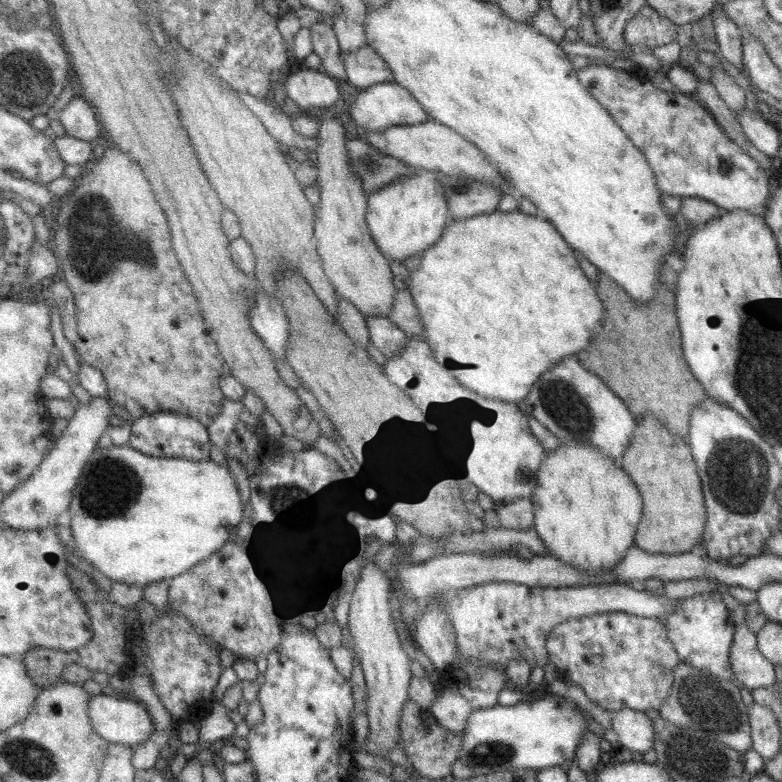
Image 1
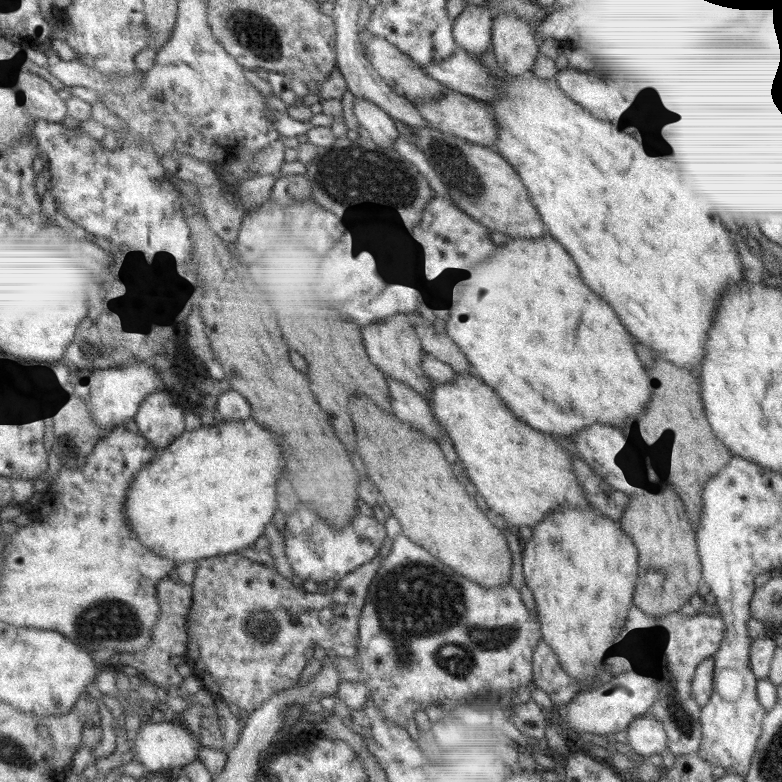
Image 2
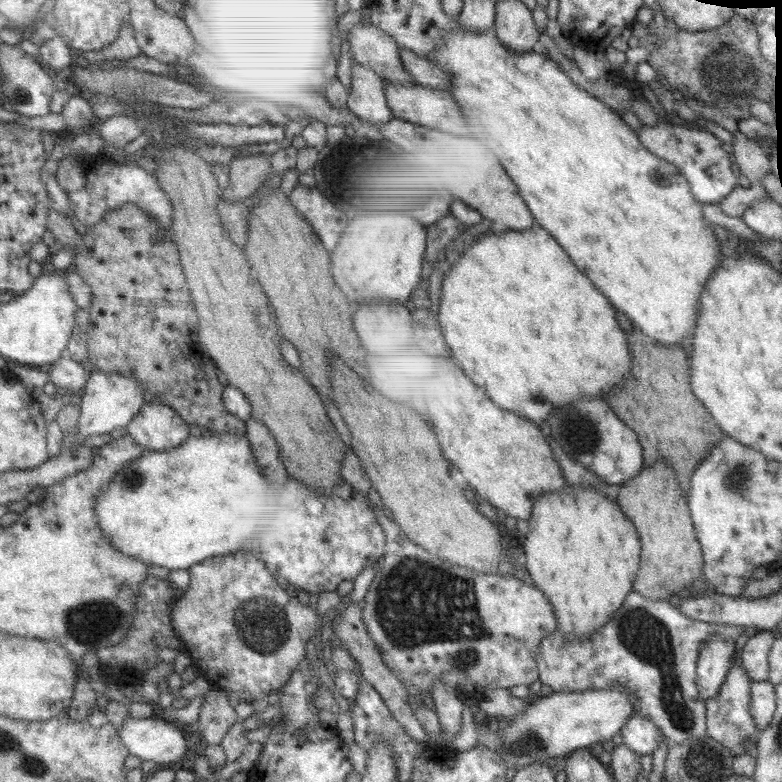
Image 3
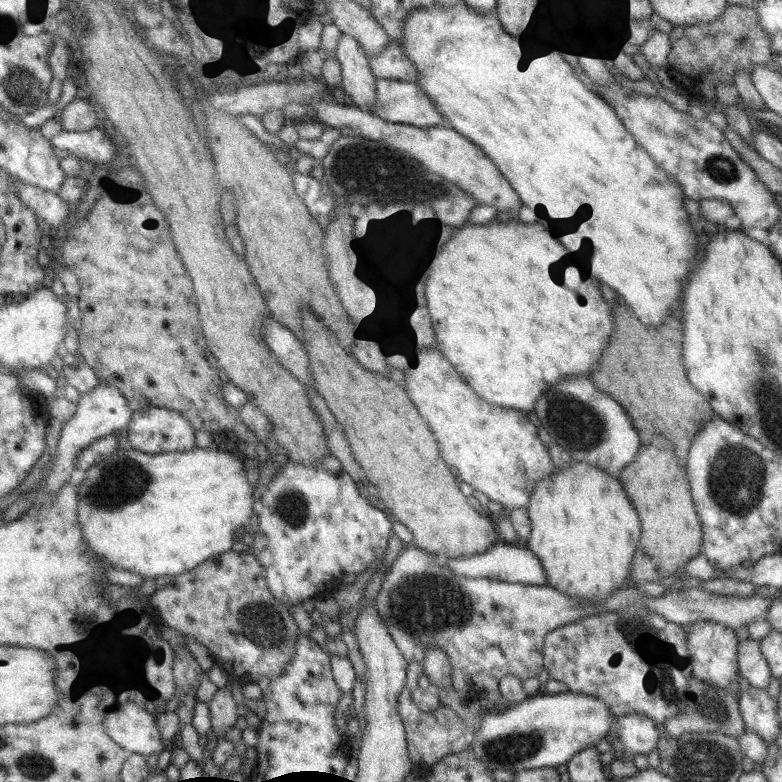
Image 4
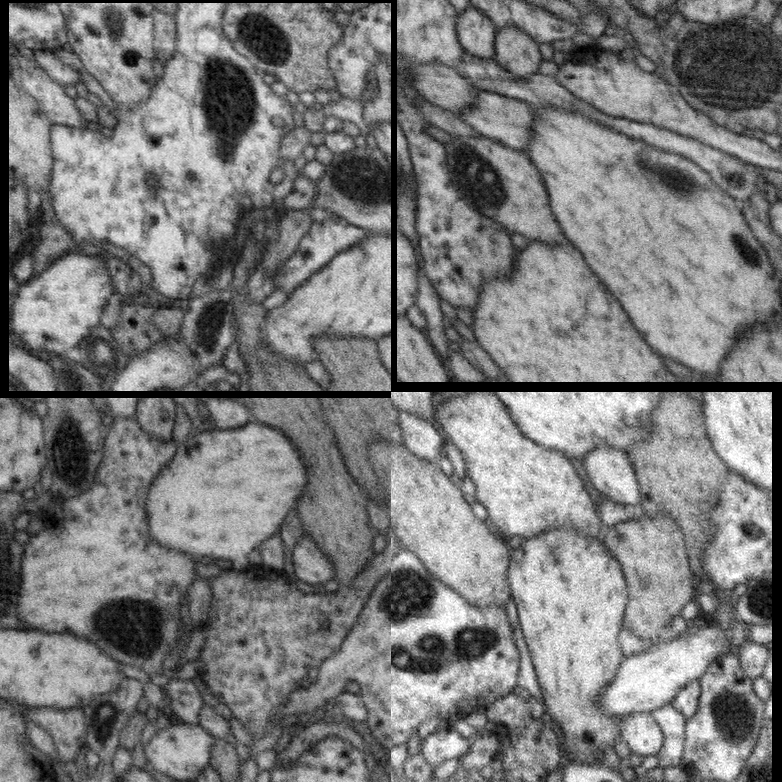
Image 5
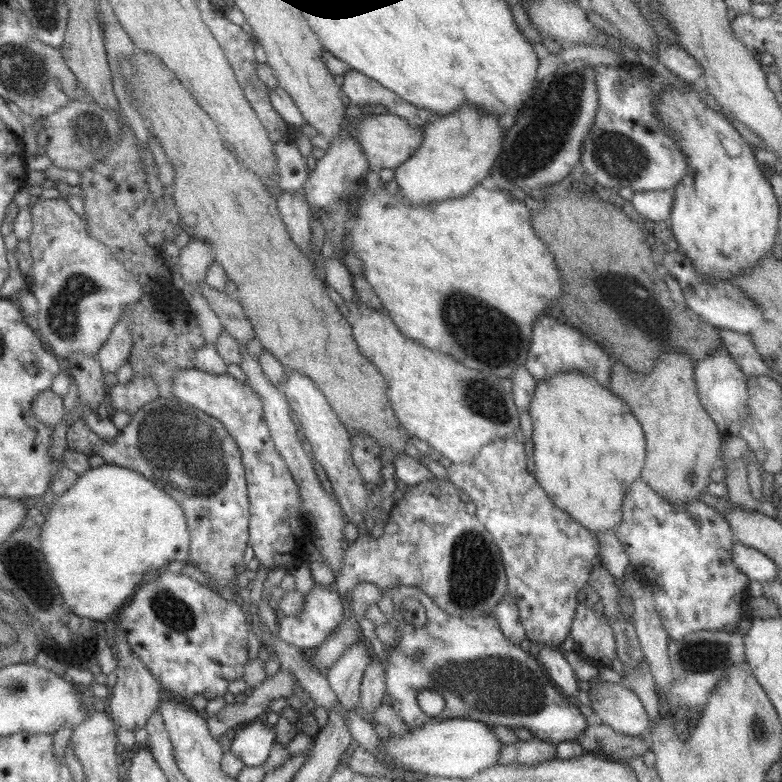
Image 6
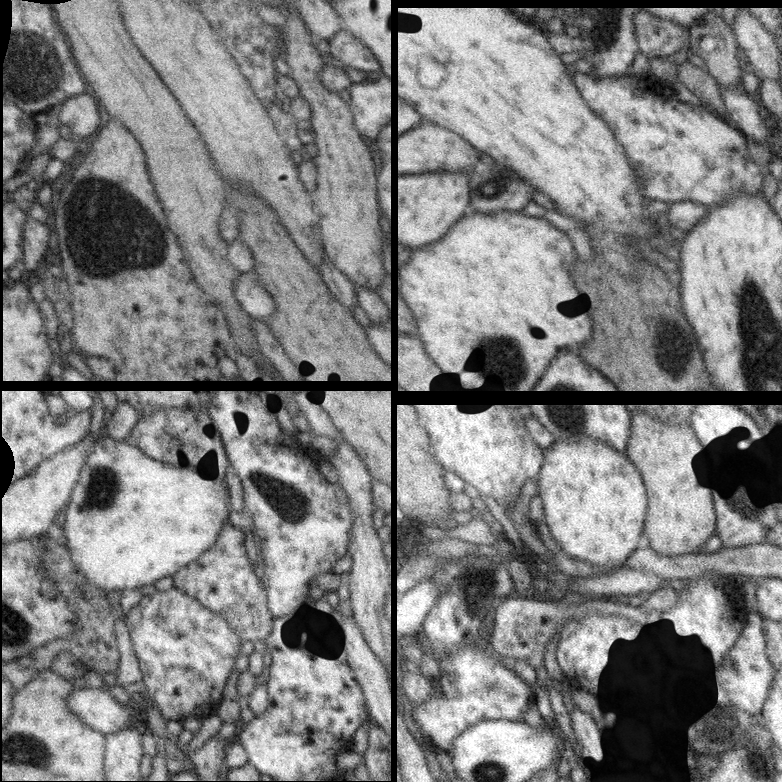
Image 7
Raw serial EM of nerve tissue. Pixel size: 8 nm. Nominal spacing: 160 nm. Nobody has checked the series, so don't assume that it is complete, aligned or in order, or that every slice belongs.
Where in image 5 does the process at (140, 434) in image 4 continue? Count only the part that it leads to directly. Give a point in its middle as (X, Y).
(157, 412)

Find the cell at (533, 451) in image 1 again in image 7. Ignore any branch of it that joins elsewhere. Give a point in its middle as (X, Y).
(488, 444)

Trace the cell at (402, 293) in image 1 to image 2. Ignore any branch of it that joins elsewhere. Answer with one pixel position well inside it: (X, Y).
(439, 345)

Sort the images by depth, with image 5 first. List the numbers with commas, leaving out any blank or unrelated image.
5, 2, 3, 4, 1, 7, 6

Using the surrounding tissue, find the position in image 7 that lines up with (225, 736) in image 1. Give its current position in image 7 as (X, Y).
(226, 734)

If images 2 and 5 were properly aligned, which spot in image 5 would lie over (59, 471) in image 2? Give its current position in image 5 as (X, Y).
(58, 477)

